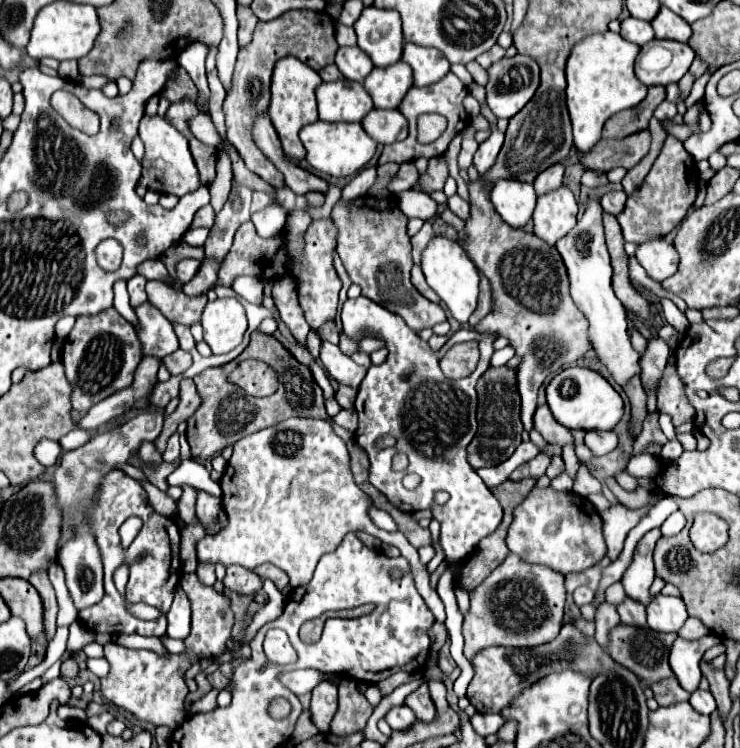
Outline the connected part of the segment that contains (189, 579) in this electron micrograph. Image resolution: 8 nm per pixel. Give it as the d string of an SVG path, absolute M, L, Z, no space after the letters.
M196 572L186 574L180 582L182 590L190 598L191 604L191 631L189 636L184 640L188 644L188 654L190 656L220 656L226 640L230 638L232 626L234 626L234 614L230 610L230 600L222 592L216 592L214 586L204 586Z

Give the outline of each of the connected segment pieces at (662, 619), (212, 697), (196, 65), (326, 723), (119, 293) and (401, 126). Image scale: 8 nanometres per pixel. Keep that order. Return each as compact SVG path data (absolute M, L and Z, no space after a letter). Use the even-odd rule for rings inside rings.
M658 594L646 606L648 626L656 632L678 632L688 618L682 598Z
M212 688L212 690L200 700L200 704L194 704L194 706L192 706L190 714L196 714L196 712L210 712L210 710L214 710L214 708L216 708L216 694L218 694L218 690Z
M192 42L184 48L184 52L178 56L178 66L184 68L188 72L188 76L192 78L192 82L196 84L200 96L198 96L198 104L202 106L208 96L210 96L210 90L208 90L208 82L206 82L206 70L204 70L204 60L208 56L210 48L204 46L202 42Z
M330 681L320 682L316 690L312 690L312 704L310 714L314 724L322 730L329 732L330 723L338 709L338 686ZM328 688L328 690L326 690Z
M120 280L114 284L114 308L134 326L134 330L138 330L138 322L136 322L136 312L128 302L128 292L126 292L126 280Z
M370 110L368 116L362 118L362 128L378 142L378 144L394 144L408 136L408 122L398 110Z

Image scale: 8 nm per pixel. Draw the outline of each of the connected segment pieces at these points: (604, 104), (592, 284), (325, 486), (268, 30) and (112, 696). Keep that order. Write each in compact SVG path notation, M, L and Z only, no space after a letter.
M616 32L592 34L572 48L566 64L566 106L574 128L574 146L588 152L602 134L604 122L622 110L634 108L646 98L646 86L634 74L634 60L640 46L624 40Z
M590 202L582 220L578 222L578 228L572 228L558 244L556 250L560 252L564 266L568 270L568 282L570 282L570 296L576 302L578 310L588 320L588 340L592 342L592 348L600 360L600 364L614 376L614 380L624 388L630 378L640 374L640 354L632 348L630 336L626 330L626 308L616 298L610 278L612 278L612 266L610 256L604 242L604 226L602 226L602 206L600 202Z
M288 418L276 426L264 428L260 432L254 432L250 436L240 438L234 444L234 454L228 460L228 466L224 470L224 476L220 478L222 486L222 506L228 516L228 526L226 530L214 534L206 535L196 542L196 556L198 560L208 560L208 562L222 562L224 566L228 564L240 564L244 568L254 570L256 566L270 562L278 568L282 568L290 576L290 586L304 586L312 578L312 572L316 568L316 562L320 560L322 554L332 552L338 548L342 538L348 532L366 532L374 538L380 538L382 542L400 548L402 556L408 558L414 570L414 580L420 596L432 610L438 622L446 620L444 614L444 604L438 596L438 592L430 586L426 566L422 566L416 548L404 538L402 532L386 532L380 530L378 526L372 524L368 516L368 508L372 506L370 498L354 484L352 472L350 472L350 456L344 440L336 436L332 430L330 422L324 420L314 420L314 418Z
M288 10L286 14L270 22L258 22L252 42L240 48L236 70L232 76L232 90L226 92L226 100L224 100L226 138L244 158L246 166L276 188L284 184L284 176L252 140L252 122L256 114L262 114L270 104L270 76L272 76L274 62L288 54L294 54L296 58L300 58L302 62L306 62L310 68L318 72L326 64L334 62L336 50L338 44L334 38L334 18L328 12L314 12L314 10Z
M116 642L104 644L104 658L110 662L110 674L102 678L102 696L114 706L130 712L140 722L178 728L184 722L182 704L188 694L182 674L190 668L190 656L160 658L150 650L130 650Z

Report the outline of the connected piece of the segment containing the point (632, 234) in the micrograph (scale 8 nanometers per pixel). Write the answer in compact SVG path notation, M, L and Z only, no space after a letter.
M668 136L650 174L646 176L642 186L632 196L628 196L626 208L618 214L624 240L640 244L646 242L648 238L660 238L666 236L670 230L674 230L696 200L698 186L694 190L694 176L698 182L698 168L694 158L684 150L678 138Z

